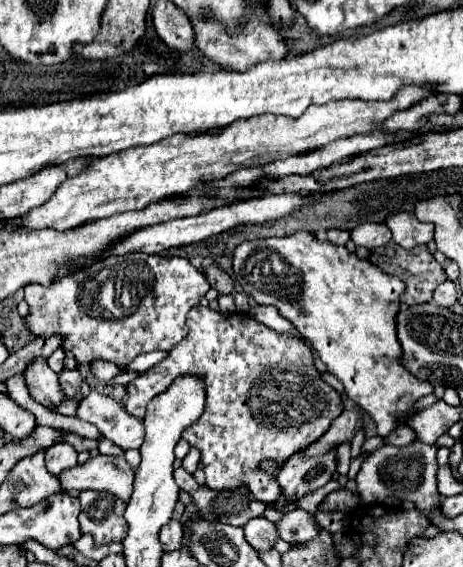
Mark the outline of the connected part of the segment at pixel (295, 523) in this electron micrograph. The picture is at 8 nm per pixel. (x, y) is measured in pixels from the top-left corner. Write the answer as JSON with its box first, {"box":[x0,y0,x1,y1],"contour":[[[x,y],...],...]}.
{"box":[275,508,319,544],"contour":[[[301,508],[287,512],[279,522],[275,522],[279,538],[289,544],[303,543],[319,534],[313,516]]]}

